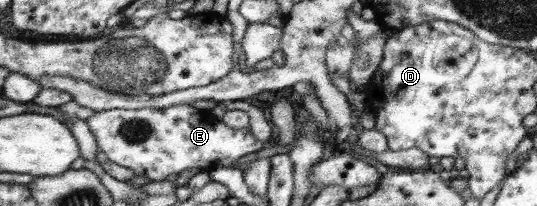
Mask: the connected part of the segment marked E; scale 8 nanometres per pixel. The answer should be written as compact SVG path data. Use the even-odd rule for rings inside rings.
M178 104L169 108L142 108L139 110L101 110L90 116L86 123L95 135L96 144L111 162L133 170L136 176L145 176L151 182L165 181L167 176L201 168L202 171L212 171L217 168L239 168L242 171L248 164L234 165L239 158L253 154L263 148L263 143L251 133L250 129L234 129L222 120L217 119L210 110L203 110L190 104Z

